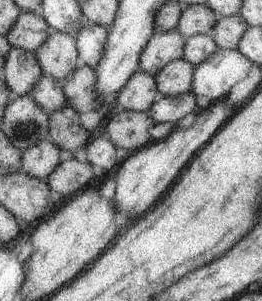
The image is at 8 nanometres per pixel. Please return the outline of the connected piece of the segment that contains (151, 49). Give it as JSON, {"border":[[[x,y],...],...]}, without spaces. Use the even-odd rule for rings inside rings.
{"border":[[[176,29],[155,31],[140,56],[139,69],[155,76],[167,63],[183,57],[187,39]]]}

